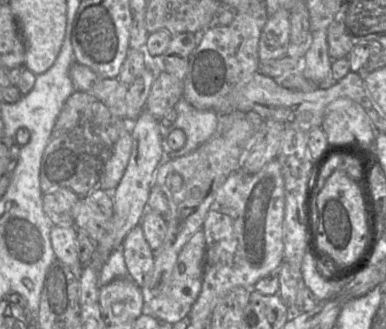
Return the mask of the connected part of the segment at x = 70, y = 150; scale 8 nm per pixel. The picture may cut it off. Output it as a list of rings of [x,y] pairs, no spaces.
[[[75,91],[66,100],[42,157],[40,170],[42,192],[67,188],[80,197],[89,194],[98,187],[115,143],[125,131],[129,130],[127,120],[113,115],[95,96]]]

